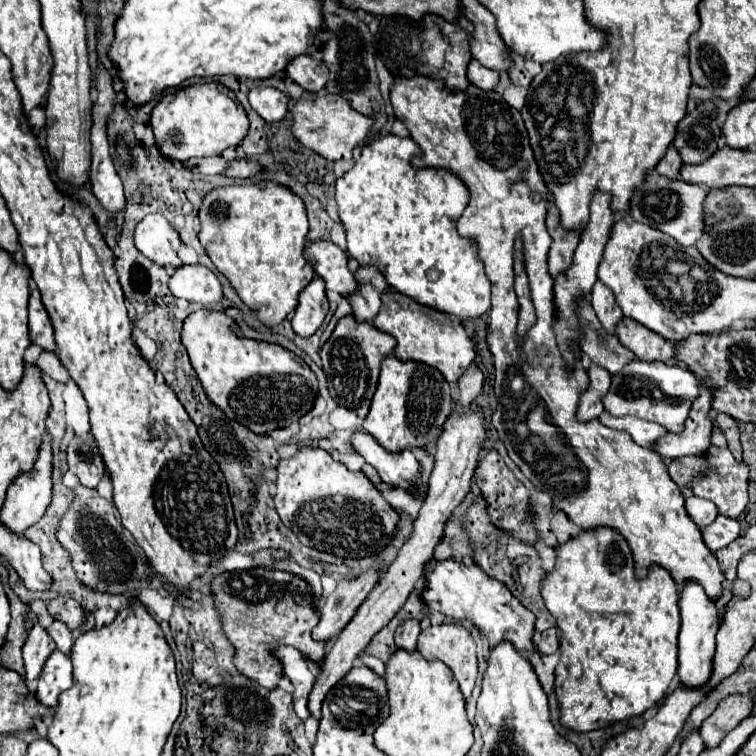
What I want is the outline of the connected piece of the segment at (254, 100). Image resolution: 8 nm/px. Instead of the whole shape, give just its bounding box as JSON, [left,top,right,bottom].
[248,86,288,122]

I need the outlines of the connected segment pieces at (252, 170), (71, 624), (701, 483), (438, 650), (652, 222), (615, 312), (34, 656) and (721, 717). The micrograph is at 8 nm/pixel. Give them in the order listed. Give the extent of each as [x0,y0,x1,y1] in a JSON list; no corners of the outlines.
[[226,160,260,178],[46,596,84,630],[692,446,748,518],[418,624,478,698],[630,170,708,246],[590,280,624,334],[22,626,56,680],[700,694,752,748]]

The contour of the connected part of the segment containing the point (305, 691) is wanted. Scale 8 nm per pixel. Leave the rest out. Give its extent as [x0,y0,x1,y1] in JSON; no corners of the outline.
[276,646,316,720]

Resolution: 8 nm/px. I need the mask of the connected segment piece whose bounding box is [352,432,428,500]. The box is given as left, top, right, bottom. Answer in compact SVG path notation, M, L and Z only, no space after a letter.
M358 432L352 436L352 446L358 454L364 456L368 464L372 464L380 478L394 488L402 488L408 494L416 496L418 500L426 498L428 484L422 478L422 468L416 456L410 450L404 450L402 454L390 454L388 450L382 450L382 446L366 432Z

